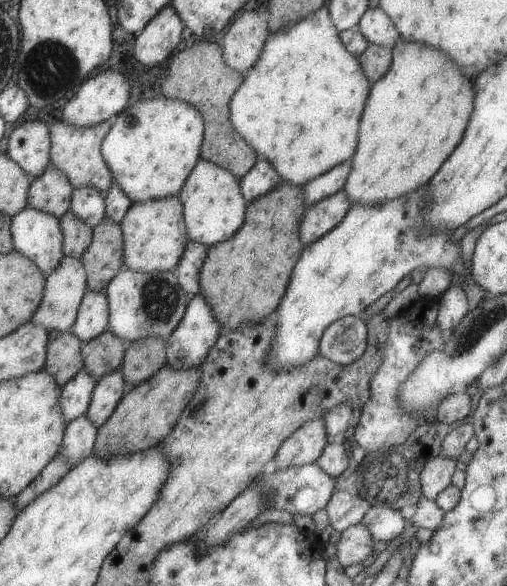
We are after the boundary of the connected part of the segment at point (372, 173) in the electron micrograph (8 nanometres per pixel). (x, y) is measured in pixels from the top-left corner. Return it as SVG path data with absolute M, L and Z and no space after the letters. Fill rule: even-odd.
M398 41L392 48L390 69L371 84L366 107L360 120L356 153L343 187L351 205L380 205L428 184L447 157L462 141L475 108L475 84L462 75L458 65L441 49L425 43Z

